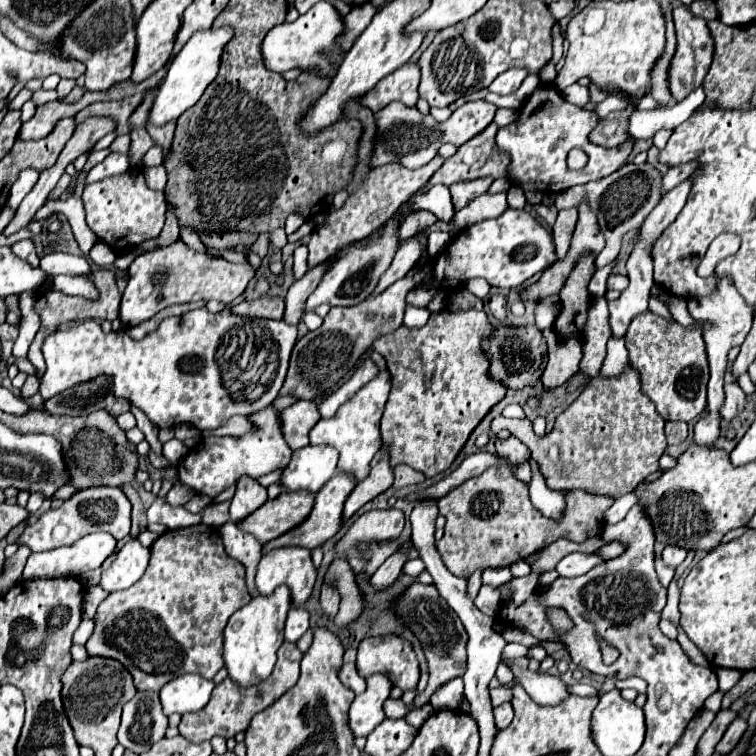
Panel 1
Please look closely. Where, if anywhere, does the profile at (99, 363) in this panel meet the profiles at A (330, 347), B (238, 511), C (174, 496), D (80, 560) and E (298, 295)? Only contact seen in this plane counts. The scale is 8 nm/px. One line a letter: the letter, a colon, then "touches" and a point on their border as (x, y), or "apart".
A: touches (287, 368)
B: apart
C: apart
D: apart
E: touches (288, 323)

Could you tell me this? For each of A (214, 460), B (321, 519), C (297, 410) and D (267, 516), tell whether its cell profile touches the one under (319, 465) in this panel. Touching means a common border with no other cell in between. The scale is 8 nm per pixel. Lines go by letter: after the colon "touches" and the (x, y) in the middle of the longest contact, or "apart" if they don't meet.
A: touches (290, 460)
B: touches (326, 481)
C: touches (302, 447)
D: touches (299, 489)

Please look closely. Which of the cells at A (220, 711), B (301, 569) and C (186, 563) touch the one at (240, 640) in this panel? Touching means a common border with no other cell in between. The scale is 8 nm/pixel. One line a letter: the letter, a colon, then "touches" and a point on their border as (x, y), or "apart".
A: touches (264, 679)
B: touches (278, 587)
C: touches (226, 625)

